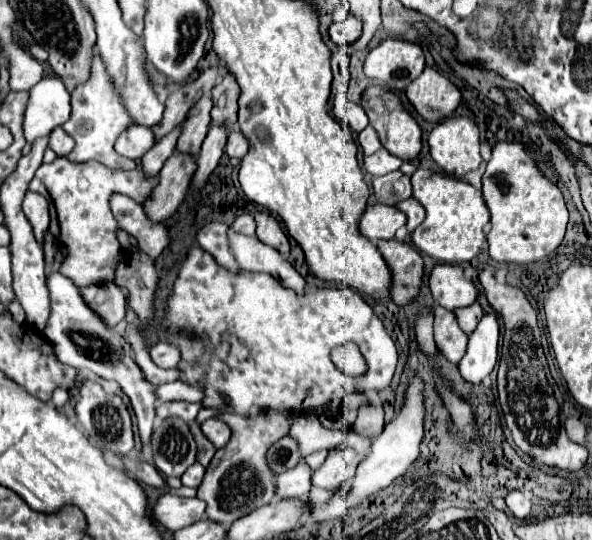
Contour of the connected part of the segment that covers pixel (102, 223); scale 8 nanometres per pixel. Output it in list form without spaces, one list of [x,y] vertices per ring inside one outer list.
[[[57,157],[49,165],[43,163],[37,169],[33,181],[39,181],[47,189],[55,205],[57,215],[55,239],[67,251],[59,273],[69,277],[79,289],[113,281],[113,263],[117,263],[117,255],[121,255],[123,247],[117,241],[117,233],[121,227],[111,213],[109,199],[113,193],[123,193],[141,205],[149,197],[149,191],[153,191],[153,187],[157,185],[157,179],[145,175],[141,169],[111,171],[97,161],[73,163],[69,159]]]

